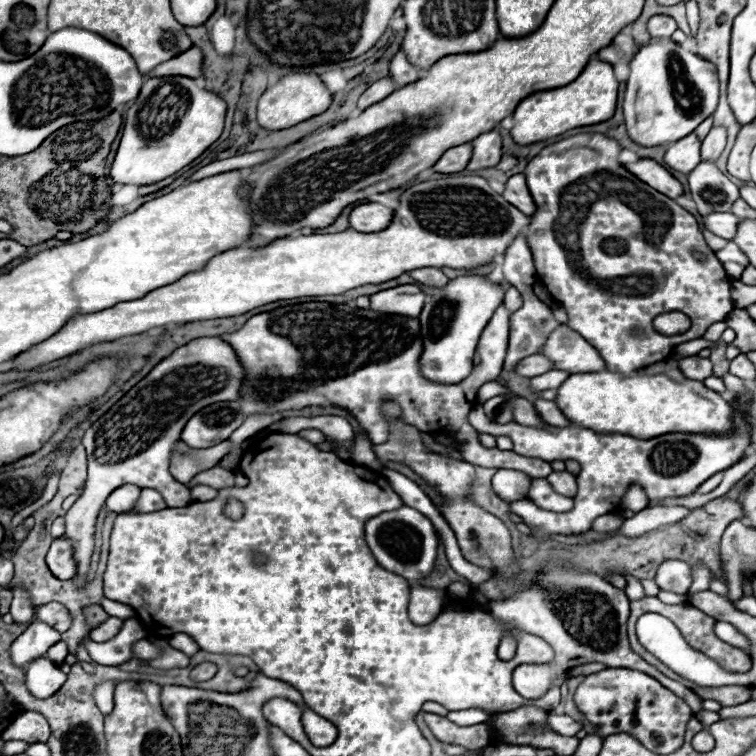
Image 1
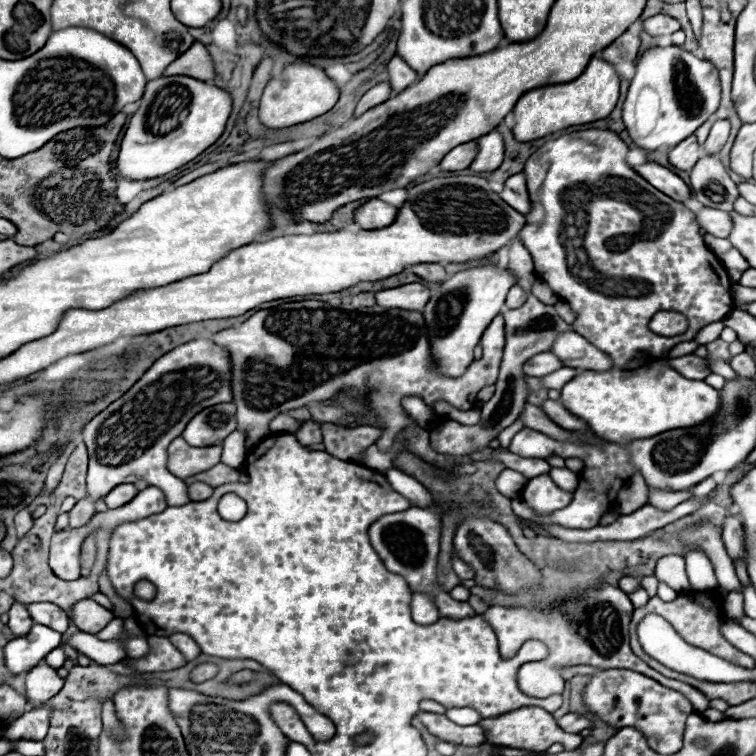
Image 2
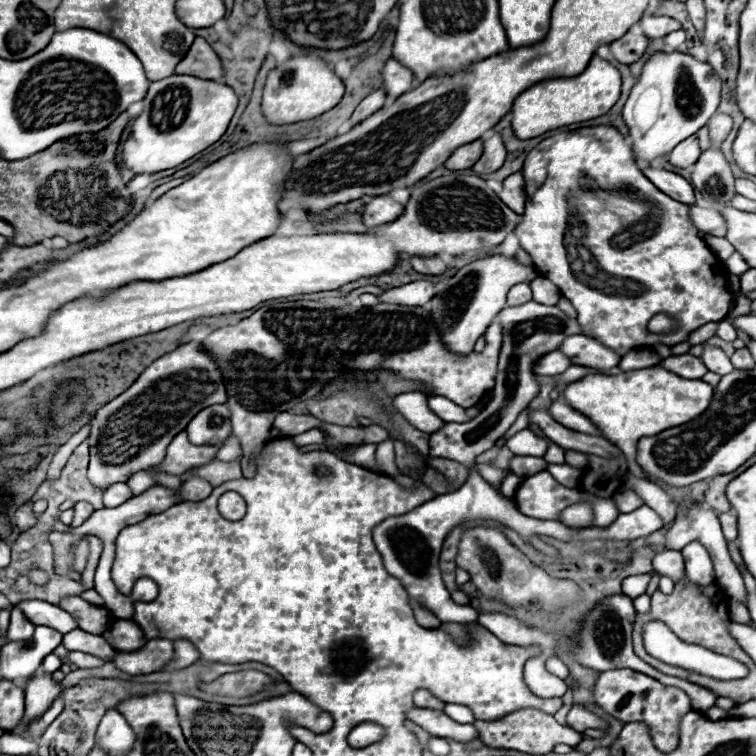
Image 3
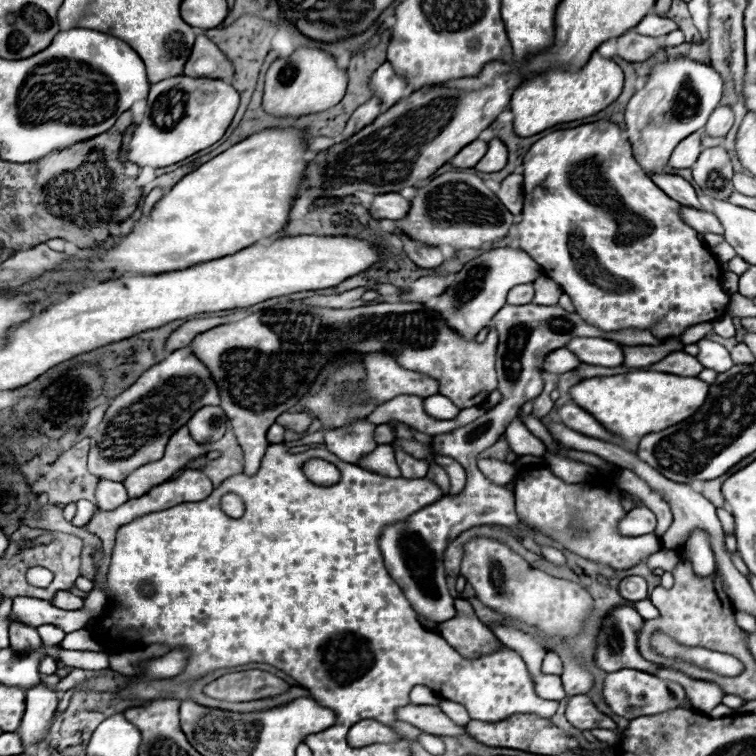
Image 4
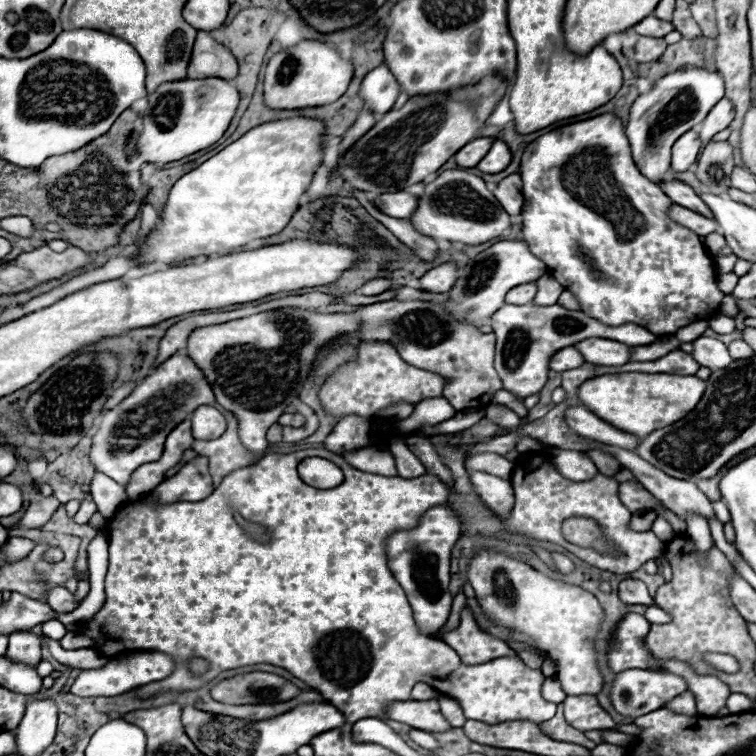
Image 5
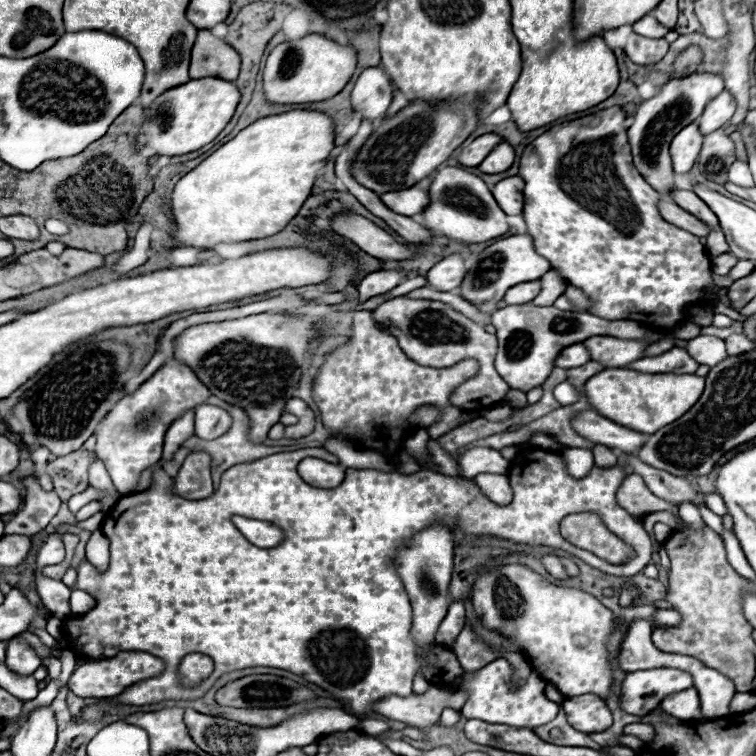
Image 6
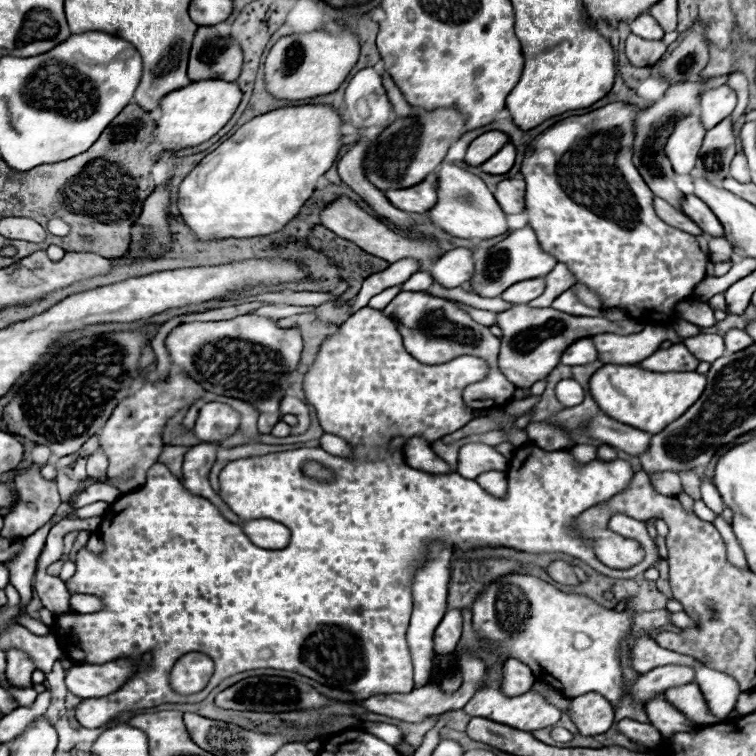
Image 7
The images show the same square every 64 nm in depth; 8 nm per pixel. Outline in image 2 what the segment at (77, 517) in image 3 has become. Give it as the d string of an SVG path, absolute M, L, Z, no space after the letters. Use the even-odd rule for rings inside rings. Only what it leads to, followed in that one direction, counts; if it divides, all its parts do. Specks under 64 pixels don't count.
M190 340L166 356L158 358L144 376L116 402L92 418L84 428L84 442L90 454L88 468L88 498L78 500L70 510L68 528L84 526L96 512L94 500L106 496L118 484L132 484L144 478L150 486L156 486L168 494L170 506L188 504L186 492L180 492L182 482L166 472L166 448L180 436L186 424L202 410L214 404L230 402L230 360L228 352L216 346L212 340ZM100 462L118 462L108 466Z

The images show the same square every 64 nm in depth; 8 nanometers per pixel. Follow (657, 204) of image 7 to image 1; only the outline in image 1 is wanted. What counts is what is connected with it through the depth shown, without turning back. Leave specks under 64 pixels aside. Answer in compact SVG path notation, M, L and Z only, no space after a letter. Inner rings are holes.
M710 212L702 216L702 224L716 236L732 240L738 226L738 218L732 212Z

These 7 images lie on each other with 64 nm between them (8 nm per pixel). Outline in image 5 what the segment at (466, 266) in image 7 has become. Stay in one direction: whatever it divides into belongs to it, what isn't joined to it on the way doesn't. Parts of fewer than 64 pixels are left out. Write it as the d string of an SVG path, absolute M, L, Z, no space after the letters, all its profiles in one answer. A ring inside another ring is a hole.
M444 262L432 270L428 270L420 278L420 288L426 292L450 292L452 284L458 280L458 264L456 262Z

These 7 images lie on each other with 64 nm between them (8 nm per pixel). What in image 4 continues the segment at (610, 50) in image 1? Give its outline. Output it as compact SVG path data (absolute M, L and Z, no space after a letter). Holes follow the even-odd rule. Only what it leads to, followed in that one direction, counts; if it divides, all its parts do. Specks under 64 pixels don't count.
M628 30L618 38L618 56L622 56L628 62L644 62L652 58L662 46L662 38L642 36L634 30Z

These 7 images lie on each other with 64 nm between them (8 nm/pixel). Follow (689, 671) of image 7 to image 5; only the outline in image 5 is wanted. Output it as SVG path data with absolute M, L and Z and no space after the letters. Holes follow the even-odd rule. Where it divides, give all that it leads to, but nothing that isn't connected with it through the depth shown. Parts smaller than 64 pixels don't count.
M624 670L616 676L616 680L612 682L612 704L614 708L622 714L622 716L630 716L630 718L638 718L644 716L648 712L654 712L658 708L664 708L666 702L670 702L674 696L678 696L680 692L686 692L688 684L682 676L678 674L670 674L664 670Z

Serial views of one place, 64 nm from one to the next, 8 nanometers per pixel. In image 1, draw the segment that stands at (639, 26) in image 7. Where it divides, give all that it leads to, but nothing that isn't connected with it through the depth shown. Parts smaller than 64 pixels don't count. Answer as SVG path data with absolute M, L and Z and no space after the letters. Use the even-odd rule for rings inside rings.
M656 14L648 20L648 32L652 38L660 38L660 36L672 36L672 32L678 30L676 22L670 16L664 14Z

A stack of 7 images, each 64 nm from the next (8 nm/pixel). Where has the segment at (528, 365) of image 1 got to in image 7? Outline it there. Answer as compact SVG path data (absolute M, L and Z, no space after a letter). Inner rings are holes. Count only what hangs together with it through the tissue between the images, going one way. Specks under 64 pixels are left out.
M580 338L578 342L570 344L570 348L566 348L560 364L582 366L582 364L590 364L590 362L596 362L596 360L598 360L598 350L594 348L592 338Z

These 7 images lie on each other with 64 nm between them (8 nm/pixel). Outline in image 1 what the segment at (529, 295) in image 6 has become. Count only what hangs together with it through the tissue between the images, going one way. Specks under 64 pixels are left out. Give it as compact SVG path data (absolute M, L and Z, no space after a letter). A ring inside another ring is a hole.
M512 286L512 288L508 288L508 292L506 292L506 296L504 296L504 306L510 310L510 312L516 312L520 306L522 306L522 296L520 296L520 292Z

